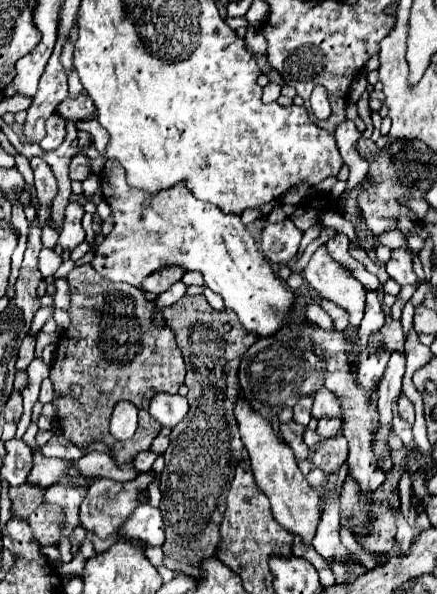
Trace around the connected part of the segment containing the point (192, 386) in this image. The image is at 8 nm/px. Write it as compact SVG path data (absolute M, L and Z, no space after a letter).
M200 295L182 297L178 305L166 307L162 315L182 349L188 371L186 387L190 403L188 415L170 433L170 445L164 453L166 467L160 475L160 511L166 525L166 543L162 547L164 565L172 571L178 569L180 573L198 577L200 559L216 553L216 543L220 539L218 527L226 509L226 493L236 463L240 463L240 453L244 451L238 421L234 417L234 405L242 397L238 365L258 335L246 333L230 309L216 311L208 305L206 297Z

